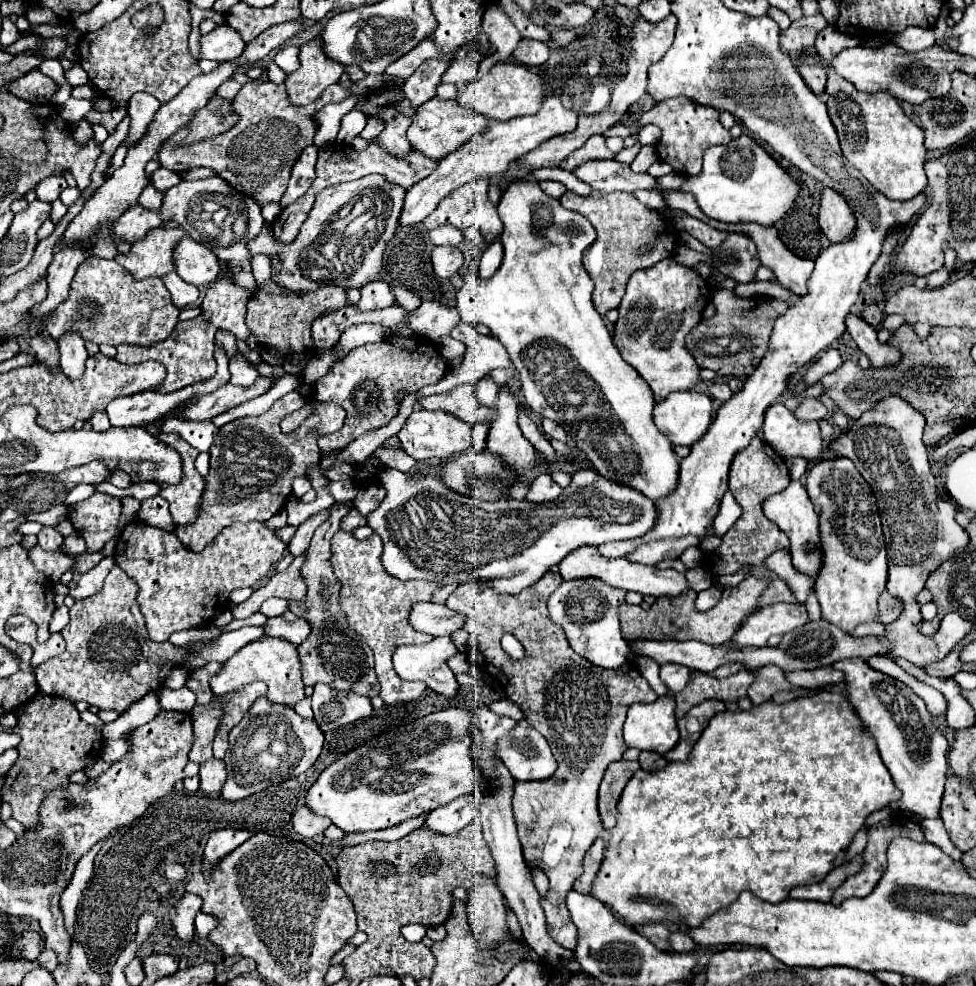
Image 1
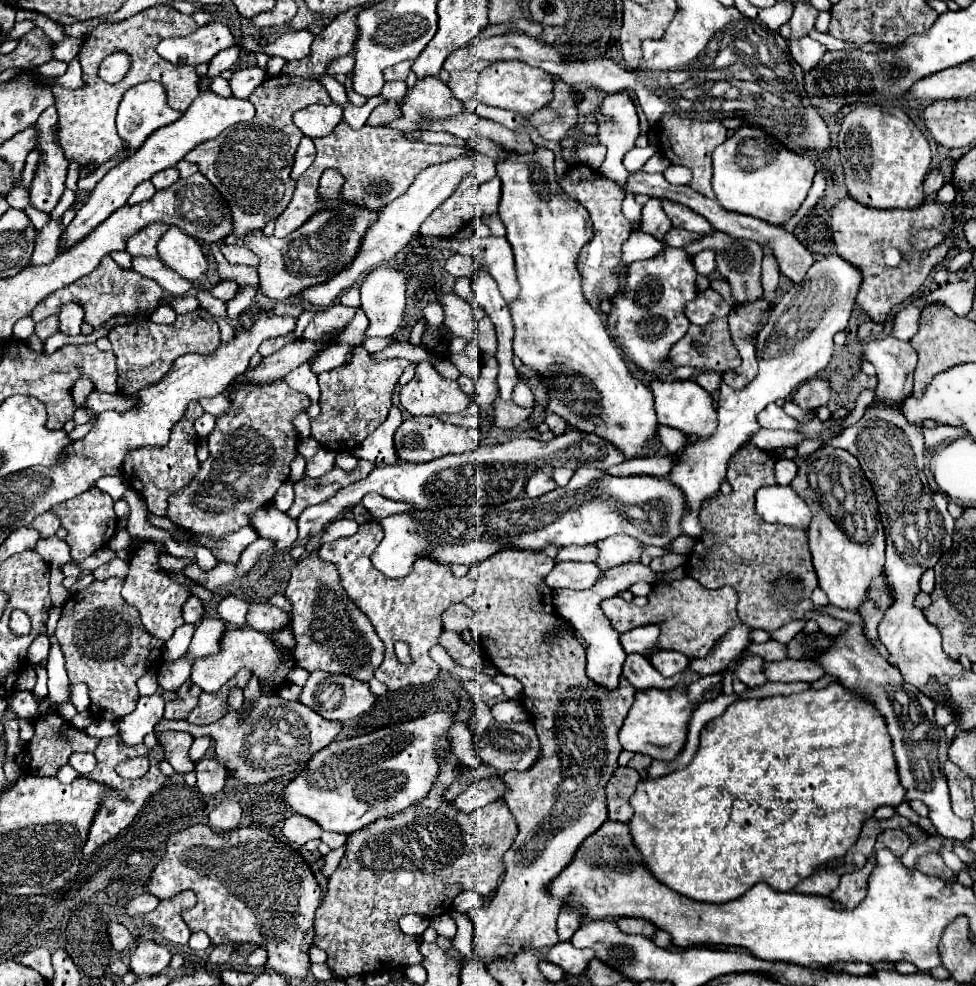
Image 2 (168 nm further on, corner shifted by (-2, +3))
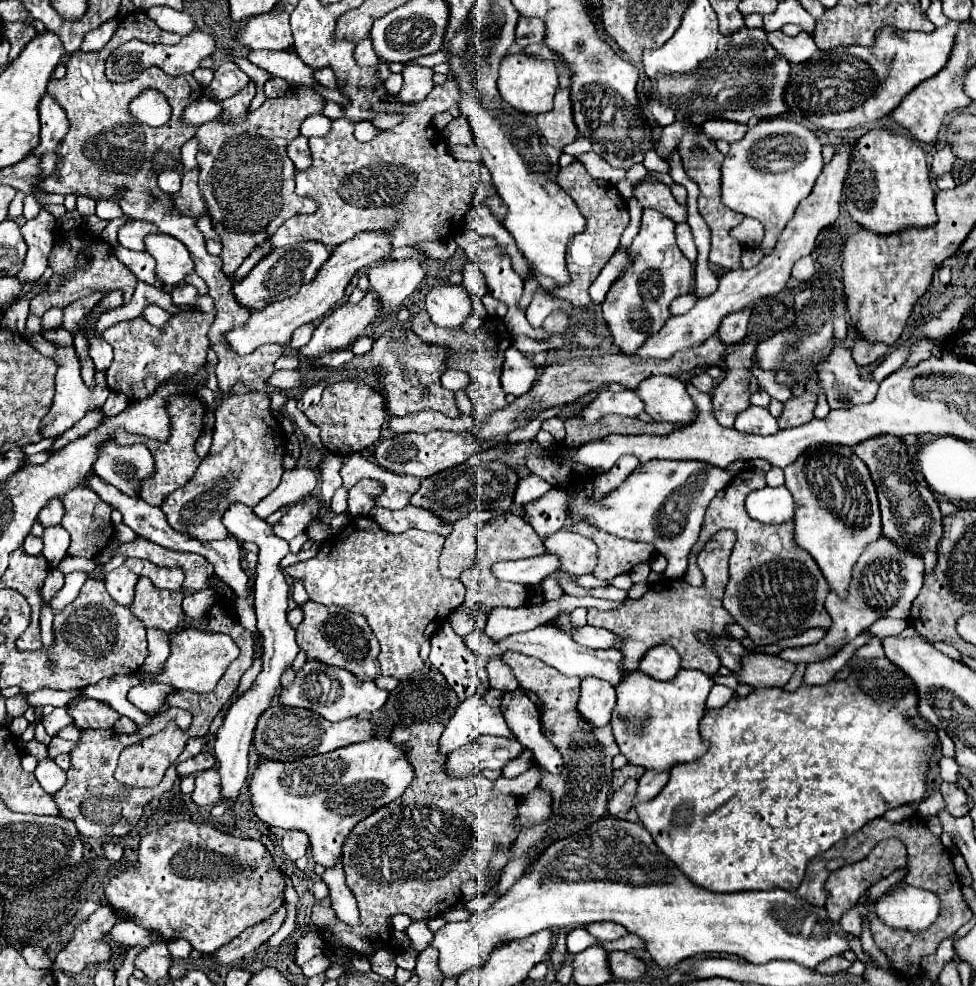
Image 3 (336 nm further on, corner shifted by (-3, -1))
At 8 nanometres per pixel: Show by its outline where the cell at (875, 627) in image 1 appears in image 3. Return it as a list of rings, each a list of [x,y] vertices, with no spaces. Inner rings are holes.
[[[746,468],[728,486],[722,498],[714,498],[706,508],[700,538],[694,544],[688,558],[686,582],[690,586],[702,584],[702,570],[696,566],[696,556],[710,540],[710,534],[720,530],[734,530],[736,544],[730,556],[730,582],[724,594],[724,608],[734,620],[748,632],[754,644],[772,644],[782,638],[802,634],[810,628],[832,626],[828,612],[824,610],[824,598],[830,592],[814,558],[796,544],[794,526],[764,526],[752,520],[744,508],[744,500],[752,490],[764,488],[764,472]]]

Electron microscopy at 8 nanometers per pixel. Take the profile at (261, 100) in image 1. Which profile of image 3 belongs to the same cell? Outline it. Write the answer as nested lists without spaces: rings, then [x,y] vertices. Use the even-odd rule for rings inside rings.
[[[294,86],[288,88],[286,94],[276,98],[266,98],[264,104],[254,110],[246,122],[242,124],[224,124],[218,120],[210,120],[208,124],[200,126],[196,132],[198,140],[198,166],[200,166],[200,192],[204,194],[204,200],[208,204],[212,224],[218,230],[222,238],[222,262],[224,262],[224,274],[234,274],[238,266],[244,262],[244,258],[254,250],[254,246],[268,240],[270,234],[274,234],[290,216],[314,212],[316,204],[314,200],[300,198],[294,194],[294,164],[286,154],[286,146],[300,134],[300,124],[310,114],[322,114],[326,106],[326,98],[318,94],[316,90],[308,86]]]

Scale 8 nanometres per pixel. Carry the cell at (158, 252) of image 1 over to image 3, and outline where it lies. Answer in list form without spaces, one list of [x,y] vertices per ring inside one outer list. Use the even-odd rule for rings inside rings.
[[[130,220],[128,224],[124,224],[120,228],[118,242],[128,250],[144,250],[144,238],[150,234],[156,234],[156,232],[158,232],[158,228],[154,224]]]

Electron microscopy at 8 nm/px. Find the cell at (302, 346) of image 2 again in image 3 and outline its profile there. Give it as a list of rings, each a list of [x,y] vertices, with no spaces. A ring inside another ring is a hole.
[[[366,292],[360,304],[346,302],[326,316],[316,328],[312,340],[298,352],[304,352],[306,358],[320,358],[330,352],[350,350],[356,338],[366,332],[372,316],[376,316],[376,304],[372,304],[372,296]]]

